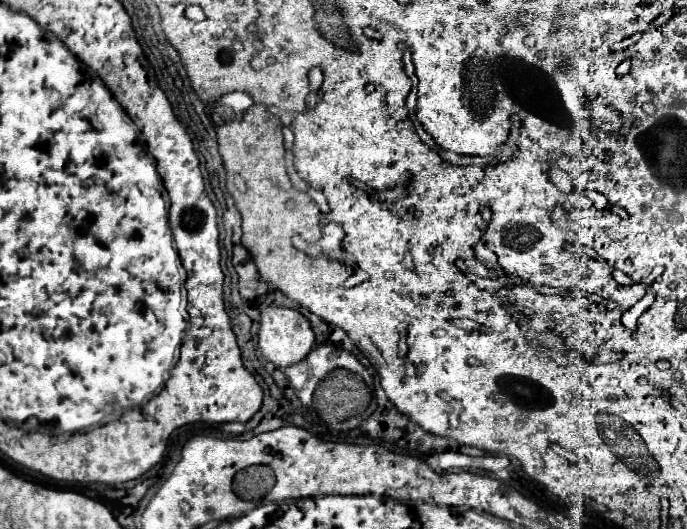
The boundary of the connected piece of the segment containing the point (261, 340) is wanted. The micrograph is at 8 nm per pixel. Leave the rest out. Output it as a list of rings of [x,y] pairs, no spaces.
[[[270,305],[262,309],[260,317],[260,331],[258,331],[258,345],[262,349],[262,355],[272,361],[278,367],[290,367],[298,361],[302,361],[310,349],[314,347],[314,331],[310,327],[310,321],[296,309],[290,307],[278,307]]]

